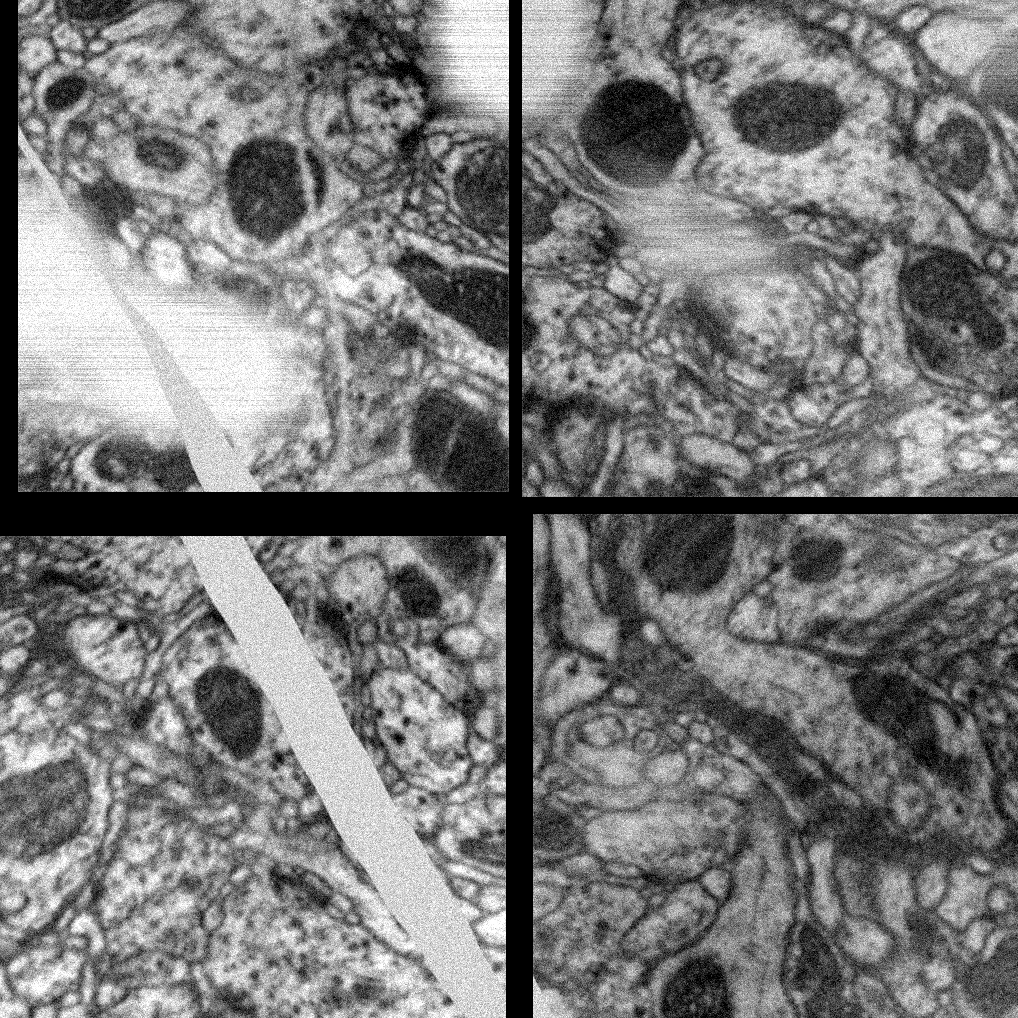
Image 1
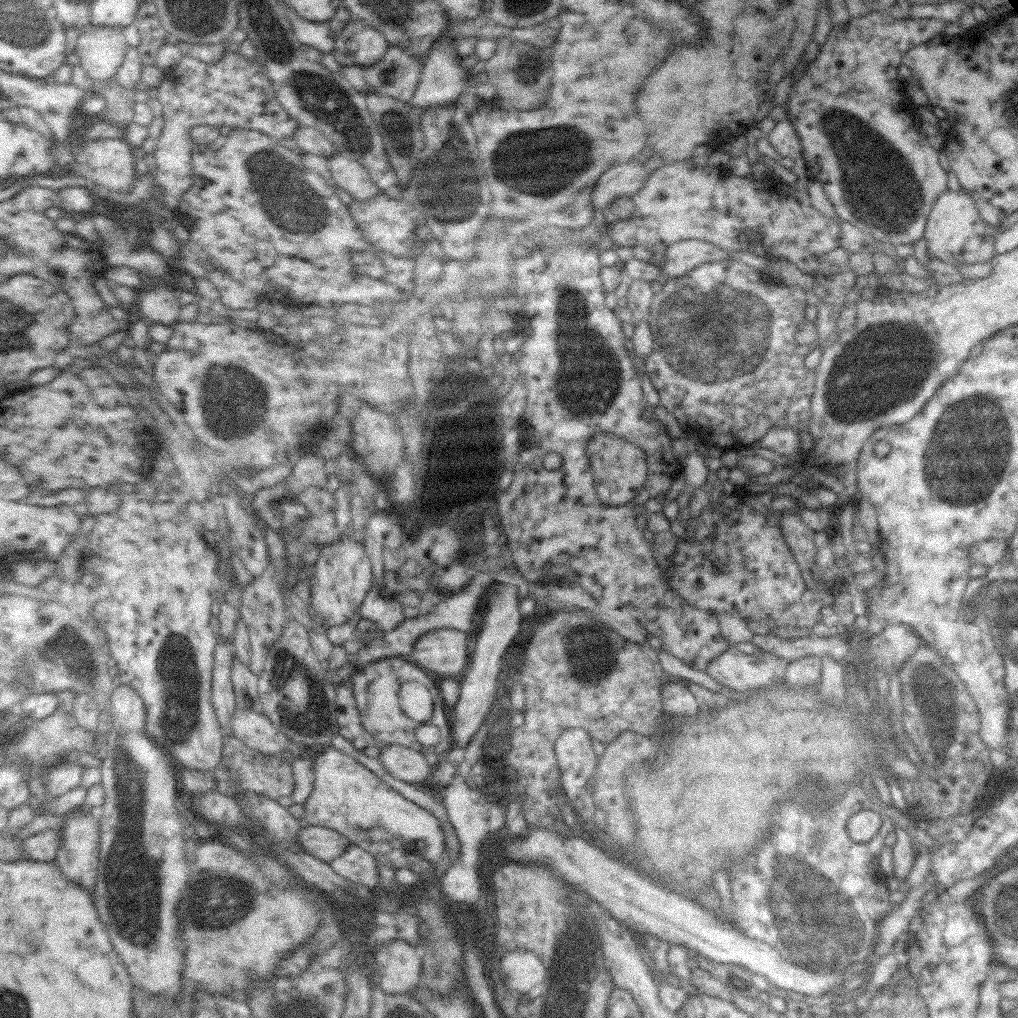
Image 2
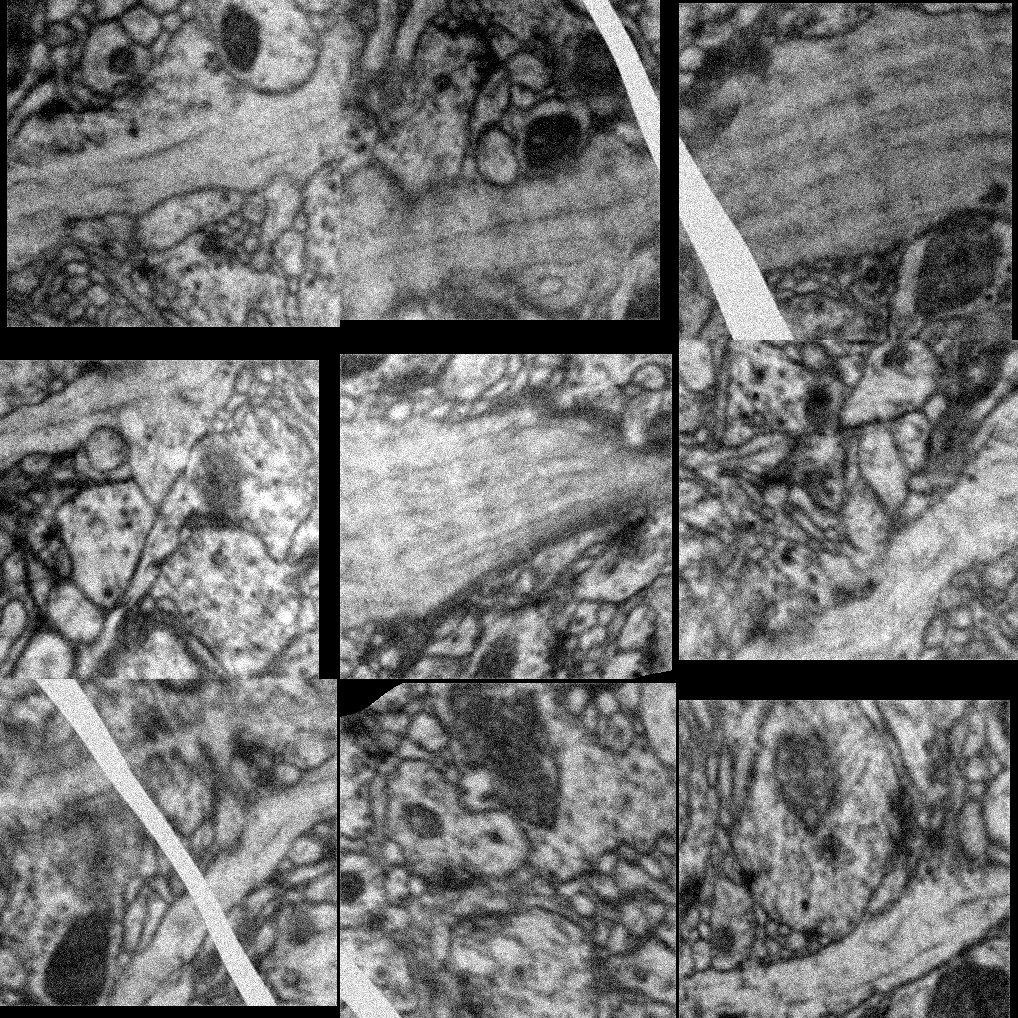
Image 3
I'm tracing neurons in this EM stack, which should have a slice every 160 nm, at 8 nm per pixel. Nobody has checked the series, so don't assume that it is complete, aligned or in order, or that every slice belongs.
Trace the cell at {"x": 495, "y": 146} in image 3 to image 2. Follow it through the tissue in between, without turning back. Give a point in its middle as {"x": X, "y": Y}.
{"x": 398, "y": 964}

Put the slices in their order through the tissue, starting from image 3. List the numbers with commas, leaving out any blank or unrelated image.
3, 2, 1

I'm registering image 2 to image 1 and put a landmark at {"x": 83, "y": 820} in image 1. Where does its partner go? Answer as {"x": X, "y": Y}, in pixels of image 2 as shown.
{"x": 31, "y": 362}

